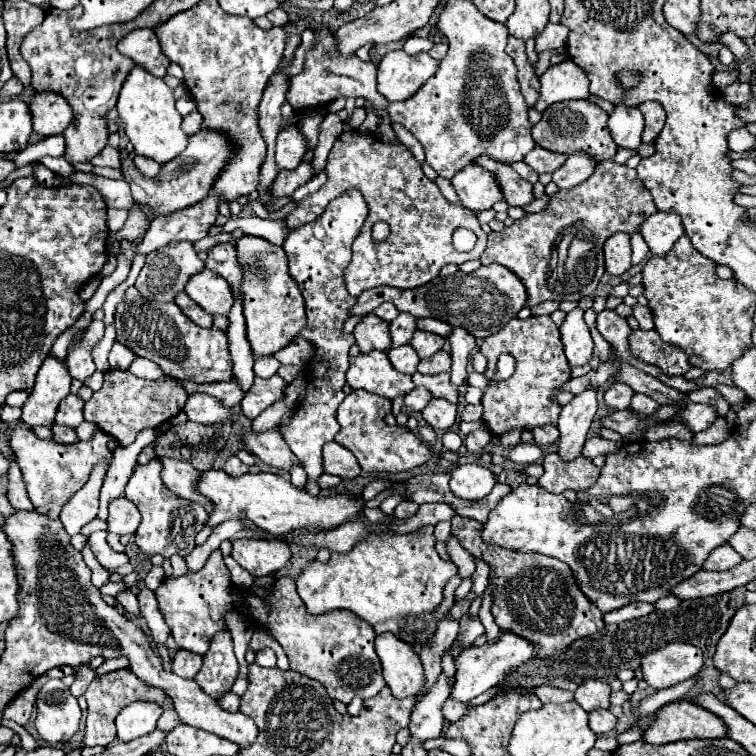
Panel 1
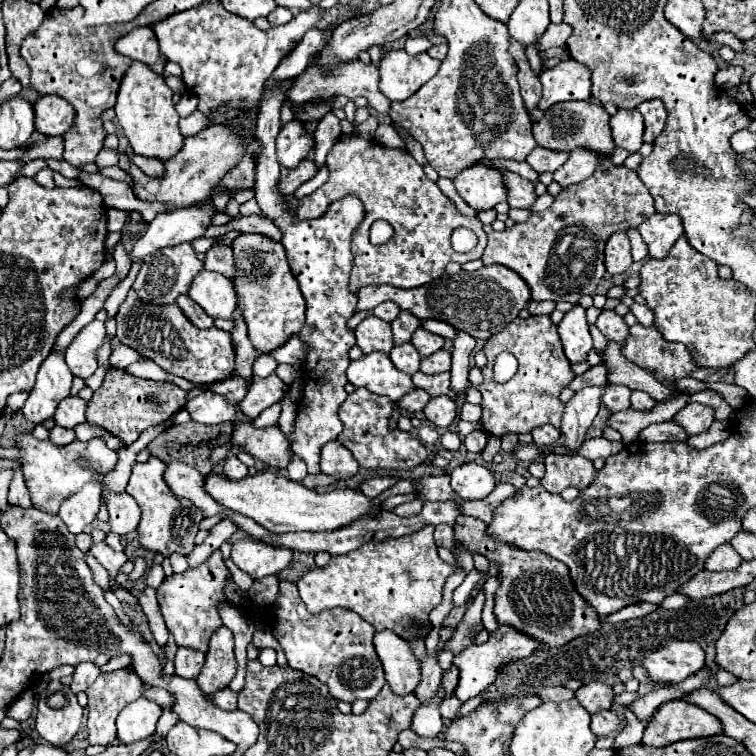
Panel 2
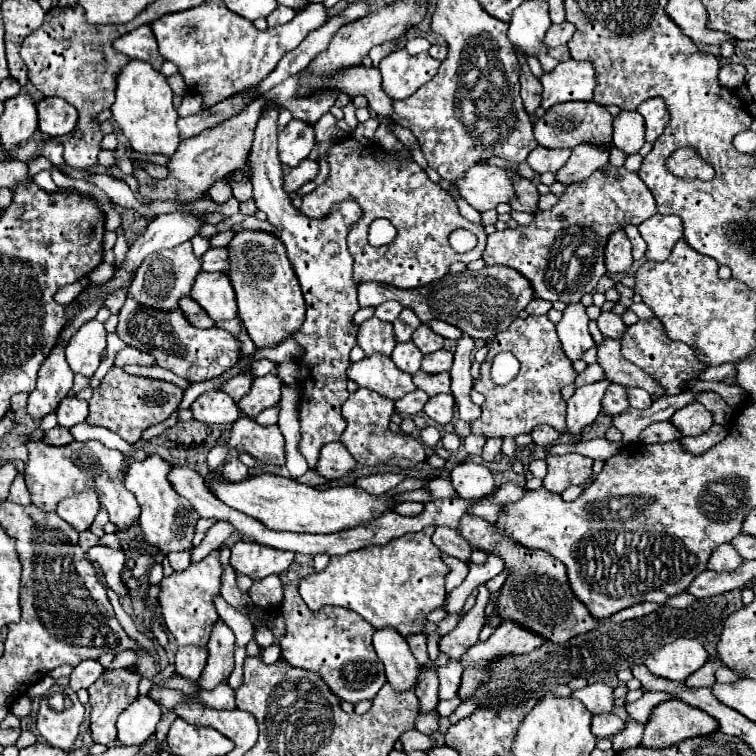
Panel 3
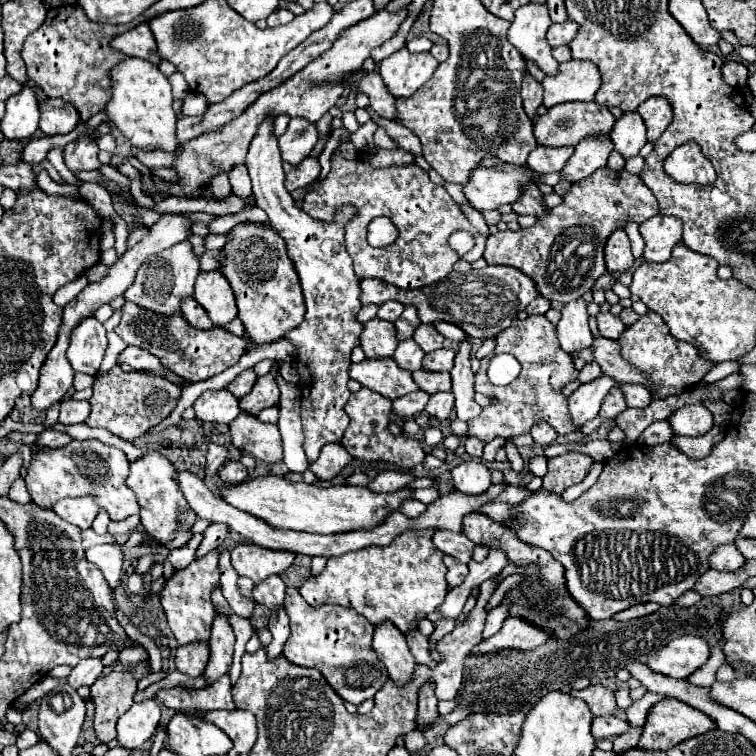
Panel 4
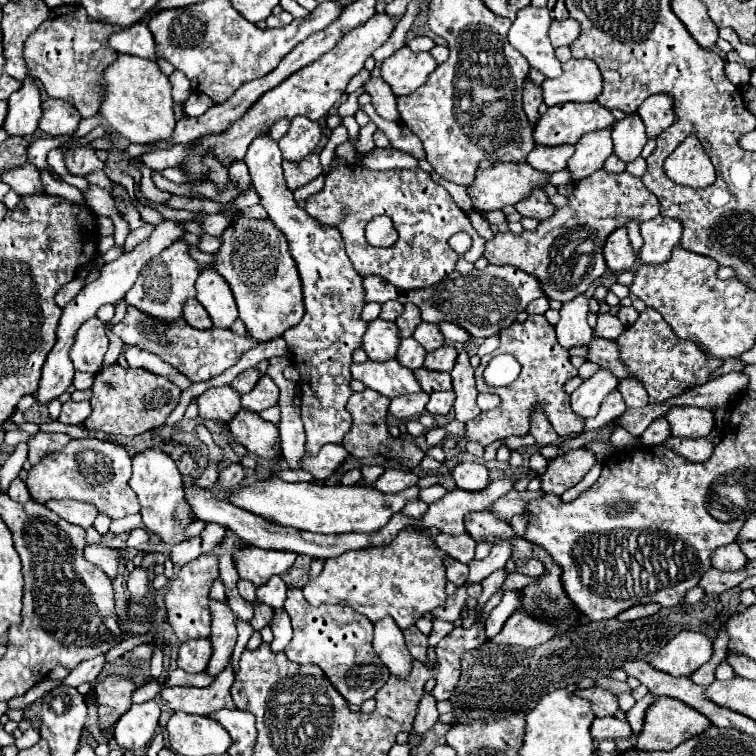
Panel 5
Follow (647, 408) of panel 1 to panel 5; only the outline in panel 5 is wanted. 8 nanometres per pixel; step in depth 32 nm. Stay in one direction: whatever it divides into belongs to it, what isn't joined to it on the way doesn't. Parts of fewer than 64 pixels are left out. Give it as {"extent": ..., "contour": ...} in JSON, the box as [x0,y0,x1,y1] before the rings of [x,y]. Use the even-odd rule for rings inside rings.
{"extent":[618,378,648,408],"contour":[[[622,378],[618,382],[618,390],[624,396],[624,402],[628,408],[644,408],[648,404],[648,392],[638,380]]]}

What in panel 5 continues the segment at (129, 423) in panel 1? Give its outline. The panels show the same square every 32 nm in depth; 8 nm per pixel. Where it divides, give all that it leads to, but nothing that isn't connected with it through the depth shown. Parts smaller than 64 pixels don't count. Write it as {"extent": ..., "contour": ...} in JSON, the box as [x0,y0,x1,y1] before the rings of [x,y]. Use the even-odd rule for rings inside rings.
{"extent":[84,362,182,436],"contour":[[[116,362],[108,368],[102,368],[94,376],[90,398],[92,414],[84,420],[84,426],[90,432],[104,432],[110,436],[138,436],[166,422],[180,402],[180,392],[182,390],[178,386],[158,374],[152,374],[144,368],[122,368]]]}

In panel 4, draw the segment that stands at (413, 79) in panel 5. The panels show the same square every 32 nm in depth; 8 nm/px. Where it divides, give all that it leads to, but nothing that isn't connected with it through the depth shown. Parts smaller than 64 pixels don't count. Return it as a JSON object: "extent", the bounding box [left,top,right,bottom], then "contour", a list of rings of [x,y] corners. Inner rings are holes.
{"extent":[380,48,438,98],"contour":[[[402,48],[380,62],[380,76],[394,98],[404,98],[412,96],[424,82],[428,82],[436,68],[438,62],[430,52],[412,54],[408,48]]]}

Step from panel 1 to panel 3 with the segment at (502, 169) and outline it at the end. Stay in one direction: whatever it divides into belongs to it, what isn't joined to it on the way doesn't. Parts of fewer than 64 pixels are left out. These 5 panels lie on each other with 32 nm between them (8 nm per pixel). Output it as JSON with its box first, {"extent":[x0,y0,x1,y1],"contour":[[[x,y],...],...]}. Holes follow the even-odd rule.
{"extent":[510,178,540,214],"contour":[[[516,178],[516,198],[510,202],[512,210],[536,214],[536,212],[540,212],[538,210],[538,198],[540,198],[540,194],[538,194],[532,180]]]}

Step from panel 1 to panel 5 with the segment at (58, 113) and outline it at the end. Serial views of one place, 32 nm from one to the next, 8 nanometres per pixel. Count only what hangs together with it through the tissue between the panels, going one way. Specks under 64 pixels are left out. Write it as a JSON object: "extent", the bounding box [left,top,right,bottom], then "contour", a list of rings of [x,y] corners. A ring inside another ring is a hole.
{"extent":[40,98,82,136],"contour":[[[50,98],[44,102],[40,130],[44,130],[50,136],[70,136],[78,130],[80,120],[82,120],[82,116],[72,104]]]}

